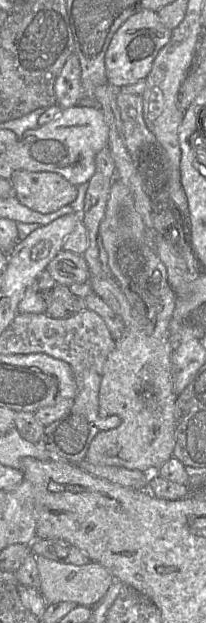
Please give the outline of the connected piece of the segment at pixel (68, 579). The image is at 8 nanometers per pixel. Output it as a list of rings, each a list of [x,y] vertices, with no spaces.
[[[36,555],[36,563],[40,576],[39,590],[47,605],[68,601],[78,606],[94,607],[115,580],[110,572],[97,562],[89,561],[84,565],[64,564]]]

